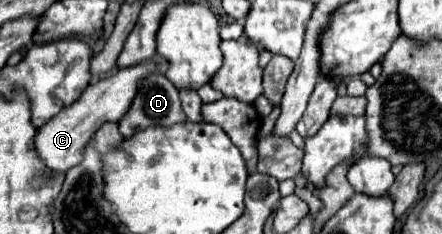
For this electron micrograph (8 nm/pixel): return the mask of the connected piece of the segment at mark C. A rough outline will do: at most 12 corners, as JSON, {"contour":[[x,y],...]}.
{"contour":[[159,59],[89,83],[33,137],[51,173],[81,163],[103,121],[117,123]]}

